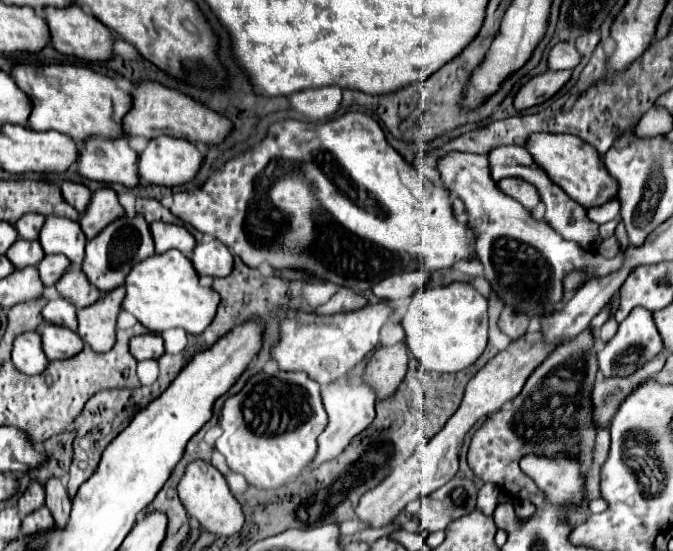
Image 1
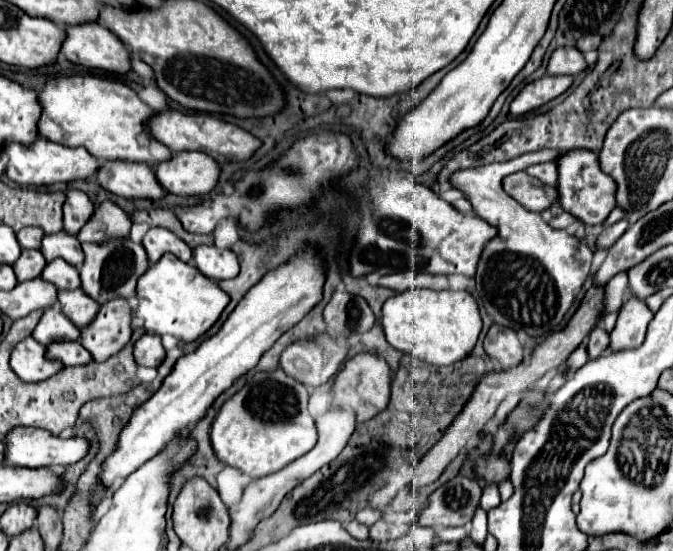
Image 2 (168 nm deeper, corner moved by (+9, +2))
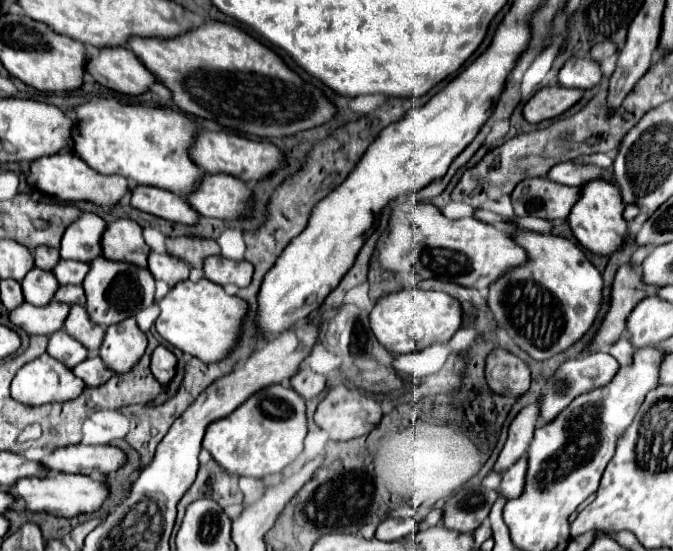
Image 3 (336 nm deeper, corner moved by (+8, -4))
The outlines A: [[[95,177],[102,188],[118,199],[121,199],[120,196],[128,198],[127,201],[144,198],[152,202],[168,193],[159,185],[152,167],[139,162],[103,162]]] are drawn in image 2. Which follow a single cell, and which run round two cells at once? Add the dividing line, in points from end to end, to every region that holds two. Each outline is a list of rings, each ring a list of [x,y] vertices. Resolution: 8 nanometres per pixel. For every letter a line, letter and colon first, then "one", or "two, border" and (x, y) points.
A: one

